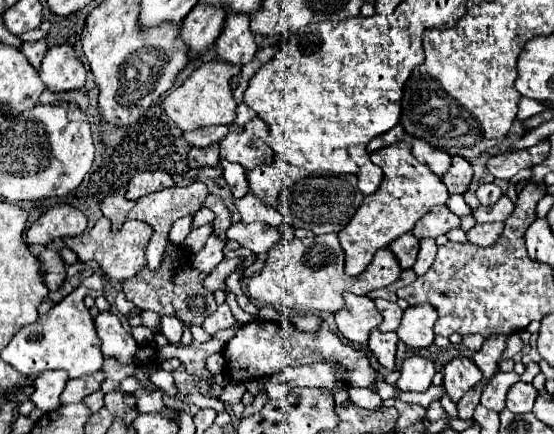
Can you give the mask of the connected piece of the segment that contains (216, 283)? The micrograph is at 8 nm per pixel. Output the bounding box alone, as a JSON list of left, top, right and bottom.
[203,257,241,291]

